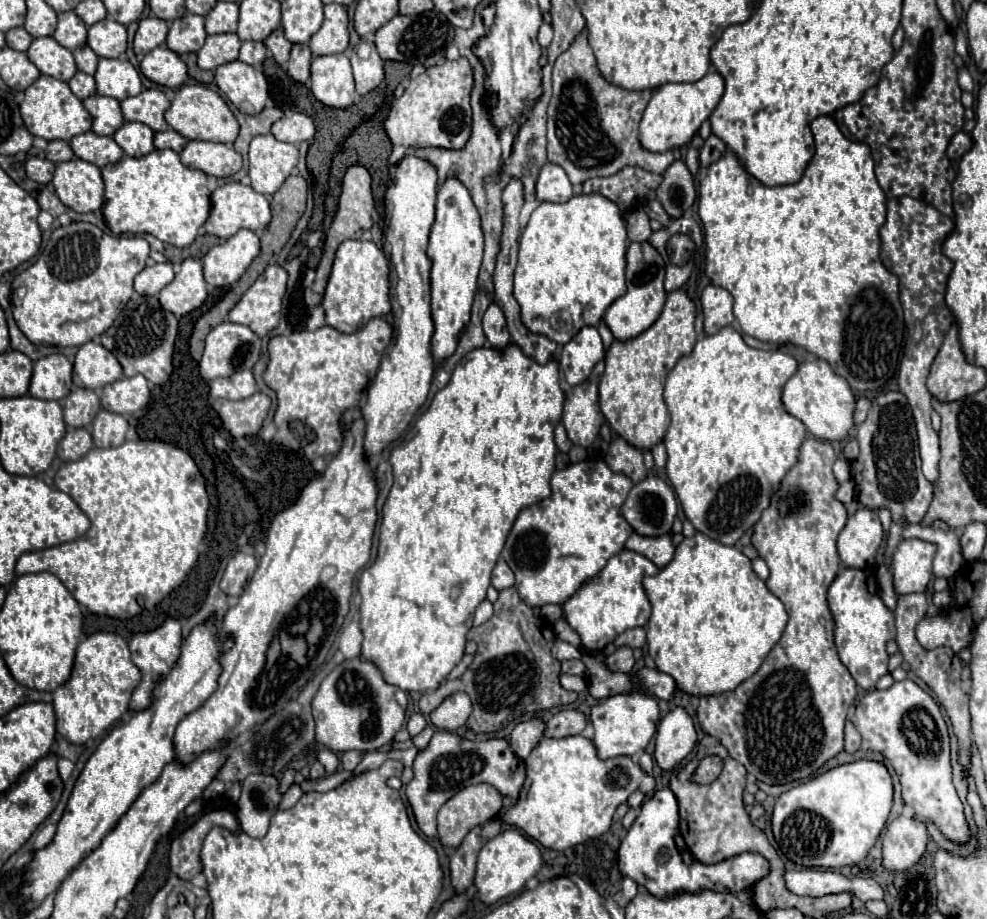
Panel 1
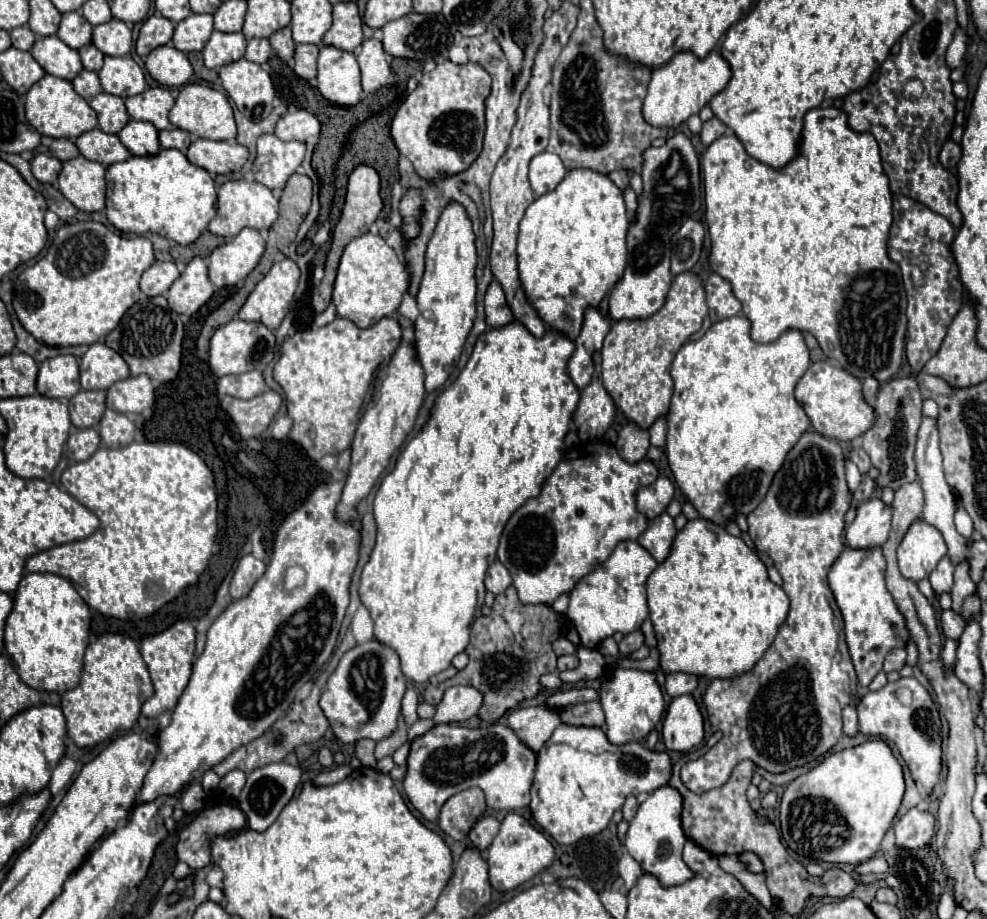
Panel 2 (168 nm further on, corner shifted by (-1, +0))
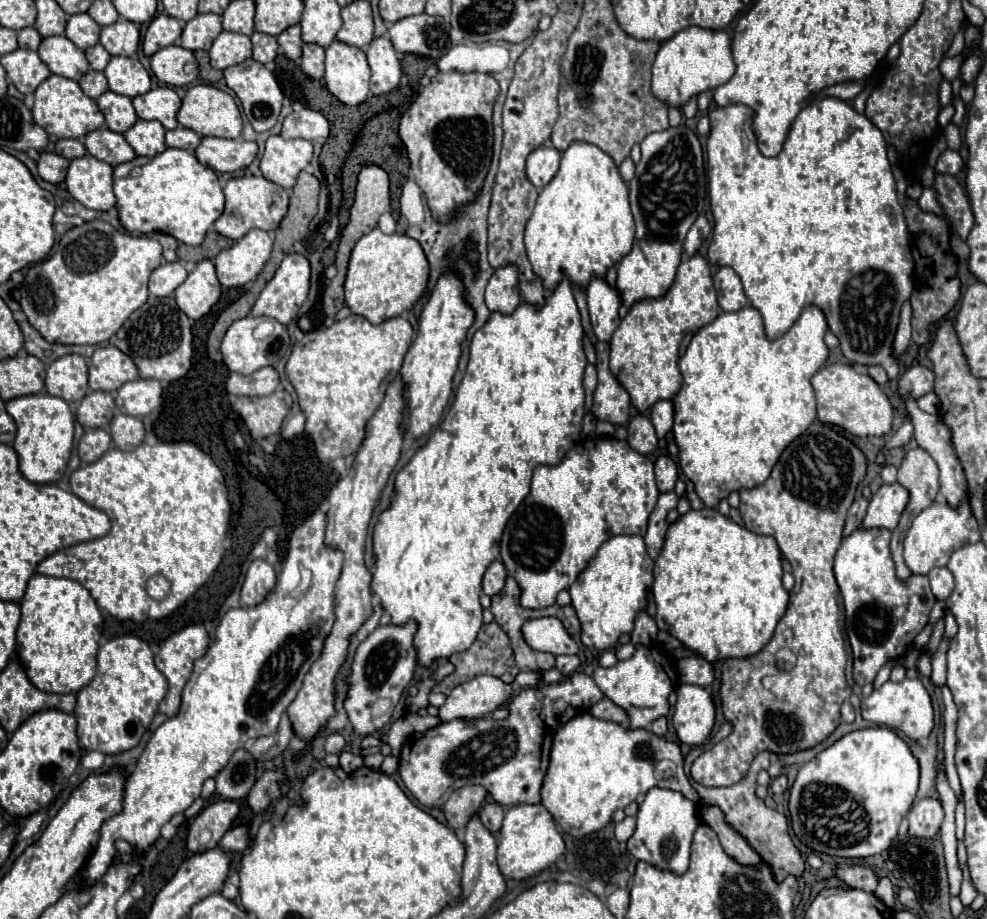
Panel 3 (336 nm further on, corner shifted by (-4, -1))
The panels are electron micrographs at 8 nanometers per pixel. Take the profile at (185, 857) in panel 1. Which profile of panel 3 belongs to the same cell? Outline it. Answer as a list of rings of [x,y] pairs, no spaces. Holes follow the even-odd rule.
[[[218,800],[208,804],[192,822],[186,838],[186,848],[192,854],[202,854],[220,844],[222,836],[232,828],[240,808],[232,800]]]

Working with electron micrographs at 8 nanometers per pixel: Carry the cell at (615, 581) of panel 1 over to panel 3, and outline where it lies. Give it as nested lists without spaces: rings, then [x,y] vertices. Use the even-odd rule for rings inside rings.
[[[612,536],[600,546],[596,558],[580,572],[576,584],[568,590],[582,624],[584,646],[608,650],[616,644],[620,634],[632,632],[634,618],[648,606],[648,588],[652,588],[654,582],[652,568],[654,560],[648,556],[640,536]]]

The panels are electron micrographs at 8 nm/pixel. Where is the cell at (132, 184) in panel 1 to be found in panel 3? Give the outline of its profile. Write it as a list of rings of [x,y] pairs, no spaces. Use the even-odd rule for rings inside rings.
[[[166,148],[154,158],[136,156],[132,162],[118,164],[114,168],[114,194],[120,224],[128,232],[164,232],[188,246],[198,246],[224,210],[224,194],[214,170],[180,148]]]

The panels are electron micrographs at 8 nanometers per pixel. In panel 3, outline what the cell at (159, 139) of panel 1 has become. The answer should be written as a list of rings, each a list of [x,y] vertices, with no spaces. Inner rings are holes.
[[[176,128],[166,132],[166,146],[172,148],[184,148],[188,152],[194,152],[196,146],[200,144],[200,136],[194,130],[188,128]]]

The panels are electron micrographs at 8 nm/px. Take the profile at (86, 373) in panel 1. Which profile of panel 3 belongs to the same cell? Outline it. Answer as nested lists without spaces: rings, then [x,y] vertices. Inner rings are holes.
[[[100,346],[94,350],[88,366],[90,390],[114,392],[120,384],[138,378],[136,364],[114,346]]]

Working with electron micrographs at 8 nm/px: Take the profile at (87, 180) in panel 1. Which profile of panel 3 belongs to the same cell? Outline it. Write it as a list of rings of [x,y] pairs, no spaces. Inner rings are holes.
[[[90,154],[70,162],[66,188],[90,210],[110,210],[116,204],[112,192],[112,166]]]

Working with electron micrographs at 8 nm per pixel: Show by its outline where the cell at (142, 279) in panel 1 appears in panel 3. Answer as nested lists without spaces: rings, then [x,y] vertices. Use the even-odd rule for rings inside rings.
[[[162,262],[152,274],[148,282],[148,290],[154,296],[170,296],[184,280],[188,272],[182,262]]]

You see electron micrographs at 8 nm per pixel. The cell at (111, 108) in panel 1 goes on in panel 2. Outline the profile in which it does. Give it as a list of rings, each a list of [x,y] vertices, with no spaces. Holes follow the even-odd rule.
[[[99,93],[89,103],[97,117],[99,117],[99,129],[105,133],[119,133],[129,123],[129,113],[125,109],[125,101],[117,95]]]

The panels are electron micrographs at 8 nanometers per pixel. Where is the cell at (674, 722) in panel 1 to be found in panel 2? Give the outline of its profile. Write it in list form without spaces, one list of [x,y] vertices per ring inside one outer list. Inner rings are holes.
[[[679,695],[671,701],[663,721],[663,741],[671,751],[689,751],[703,741],[703,715],[693,695]]]

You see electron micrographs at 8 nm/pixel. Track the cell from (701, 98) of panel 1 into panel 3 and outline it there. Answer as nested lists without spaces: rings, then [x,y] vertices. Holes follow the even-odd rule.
[[[690,26],[680,30],[676,36],[660,44],[652,66],[652,94],[666,106],[684,108],[692,96],[726,84],[736,72],[736,64],[730,52],[730,38],[726,30],[712,32]]]

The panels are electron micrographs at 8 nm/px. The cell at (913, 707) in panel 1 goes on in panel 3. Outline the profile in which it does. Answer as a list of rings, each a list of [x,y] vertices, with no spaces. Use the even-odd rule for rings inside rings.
[[[904,678],[902,682],[886,682],[878,690],[874,690],[870,696],[862,698],[862,716],[864,720],[876,724],[876,726],[886,726],[898,732],[904,732],[910,740],[920,742],[930,736],[934,728],[934,708],[930,702],[930,694],[926,692],[924,684],[914,678]]]

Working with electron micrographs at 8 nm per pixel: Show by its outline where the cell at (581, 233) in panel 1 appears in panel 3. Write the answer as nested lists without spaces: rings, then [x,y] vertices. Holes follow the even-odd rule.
[[[574,142],[562,154],[558,174],[544,186],[544,190],[536,200],[534,212],[526,222],[524,244],[526,244],[526,254],[532,264],[532,270],[536,276],[542,278],[546,290],[554,290],[564,278],[568,278],[572,284],[586,290],[586,286],[594,276],[604,280],[606,272],[632,250],[634,220],[628,204],[628,186],[624,184],[616,164],[606,152],[600,152],[600,148],[592,144]]]

